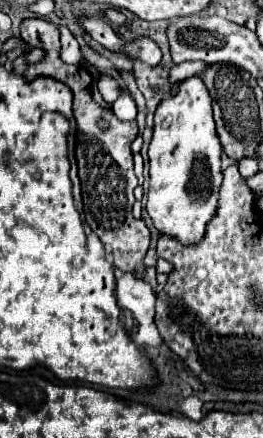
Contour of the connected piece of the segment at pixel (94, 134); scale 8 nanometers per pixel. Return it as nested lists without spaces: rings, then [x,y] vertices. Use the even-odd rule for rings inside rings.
[[[27,18],[21,22],[21,38],[31,46],[41,46],[47,52],[47,58],[39,64],[31,64],[25,70],[25,76],[33,80],[35,76],[51,76],[61,80],[73,90],[73,114],[77,120],[77,148],[75,158],[79,164],[79,178],[81,178],[81,192],[85,204],[85,220],[91,230],[99,236],[105,246],[111,246],[115,254],[115,266],[123,272],[135,272],[137,264],[143,262],[151,232],[143,220],[135,220],[131,210],[135,204],[133,188],[137,186],[137,176],[133,172],[133,154],[131,142],[137,138],[139,130],[135,122],[119,122],[113,112],[103,110],[91,100],[91,76],[83,66],[69,66],[61,60],[61,44],[59,44],[59,30],[55,24],[43,18]],[[99,122],[107,122],[107,130],[99,128]]]

